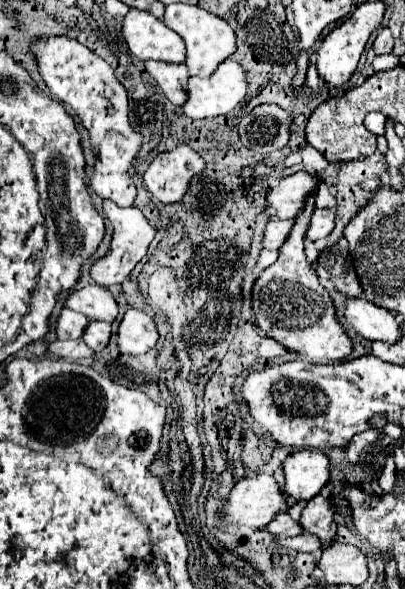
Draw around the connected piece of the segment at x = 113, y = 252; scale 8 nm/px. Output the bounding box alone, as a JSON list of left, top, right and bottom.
[91,200,155,286]

